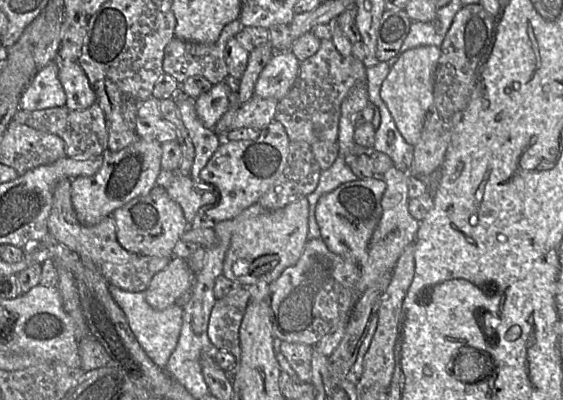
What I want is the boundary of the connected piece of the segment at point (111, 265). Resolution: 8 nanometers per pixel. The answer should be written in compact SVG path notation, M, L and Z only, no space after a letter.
M64 178L54 189L53 203L48 218L50 234L59 244L77 253L86 267L99 271L109 286L129 292L144 292L152 278L163 270L175 256L147 256L127 251L117 240L116 224L112 215L92 226L81 224L71 201L71 181L70 178Z

